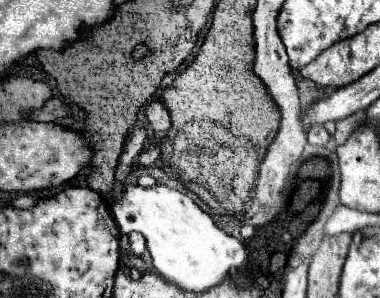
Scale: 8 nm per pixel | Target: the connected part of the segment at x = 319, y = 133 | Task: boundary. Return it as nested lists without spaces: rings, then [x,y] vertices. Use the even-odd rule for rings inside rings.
[[[313,126],[313,128],[307,132],[307,140],[309,140],[309,144],[323,146],[323,144],[327,144],[327,140],[329,140],[329,132],[327,132],[323,126]]]

